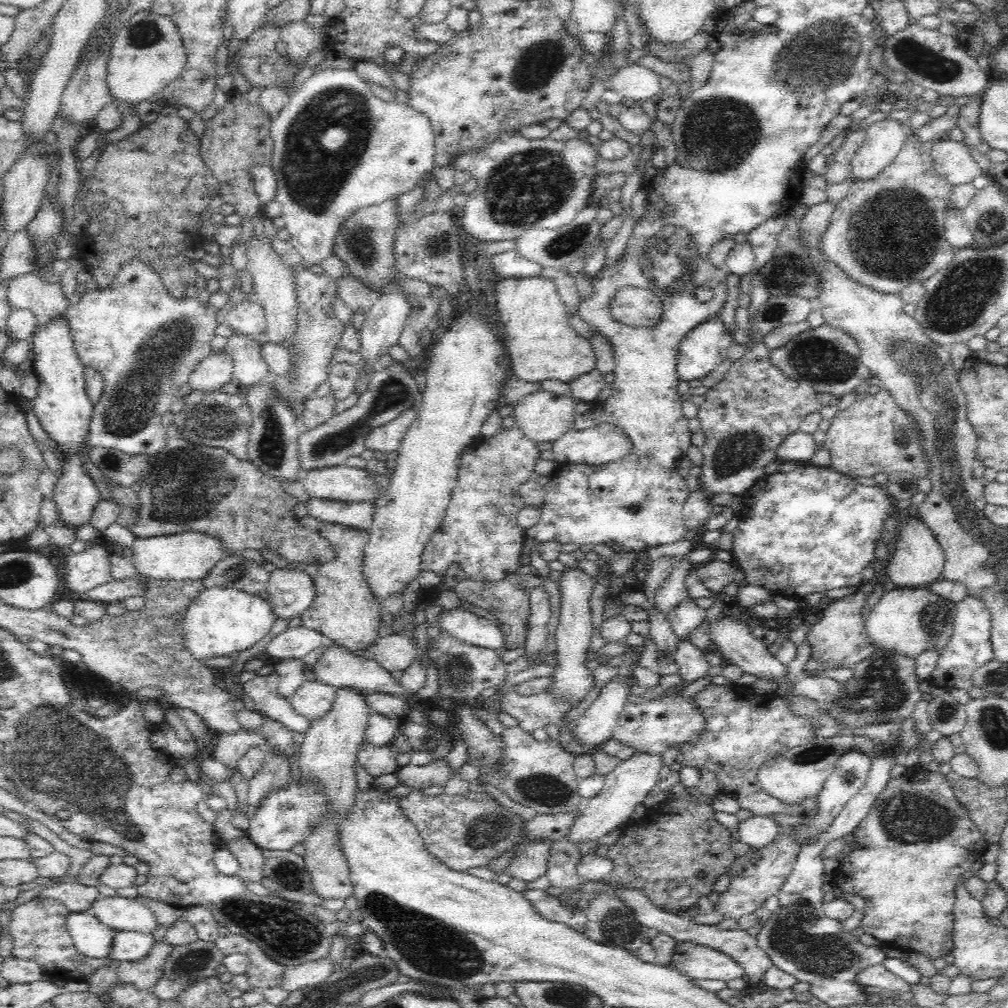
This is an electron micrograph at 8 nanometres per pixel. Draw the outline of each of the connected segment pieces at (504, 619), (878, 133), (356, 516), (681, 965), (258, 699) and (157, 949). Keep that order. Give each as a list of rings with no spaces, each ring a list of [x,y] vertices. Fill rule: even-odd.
[[[520,566],[515,573],[505,576],[498,582],[472,580],[460,576],[457,578],[444,577],[442,584],[450,590],[454,590],[459,600],[464,600],[464,602],[469,602],[471,605],[488,610],[488,613],[500,621],[502,624],[500,628],[505,639],[504,650],[515,650],[526,644],[530,624],[528,593],[534,587],[540,587],[543,584],[542,576],[538,570],[534,570],[533,568],[526,569]]]
[[[890,117],[865,128],[863,146],[852,158],[850,178],[854,181],[873,180],[881,174],[894,162],[910,132],[908,123]]]
[[[309,498],[305,503],[307,514],[325,523],[368,530],[373,521],[375,506],[372,502],[340,502]]]
[[[686,943],[686,948],[678,946],[676,958],[678,960],[674,960],[671,966],[693,980],[714,979],[727,983],[734,978],[744,977],[744,971],[738,963],[724,952],[704,945],[690,946]]]
[[[272,672],[268,676],[256,676],[250,682],[243,684],[244,695],[254,702],[253,710],[264,716],[281,722],[288,730],[306,732],[311,725],[308,717],[298,714],[290,700],[278,695],[278,674]]]
[[[162,938],[154,942],[148,956],[142,960],[118,963],[117,982],[131,984],[140,990],[151,990],[163,975],[164,963],[174,947]]]

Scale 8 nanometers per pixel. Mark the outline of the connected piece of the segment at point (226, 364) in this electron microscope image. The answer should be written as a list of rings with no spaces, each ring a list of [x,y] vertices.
[[[212,350],[206,358],[198,363],[195,371],[189,376],[191,392],[200,390],[209,395],[218,392],[228,382],[233,381],[233,362],[225,350]]]

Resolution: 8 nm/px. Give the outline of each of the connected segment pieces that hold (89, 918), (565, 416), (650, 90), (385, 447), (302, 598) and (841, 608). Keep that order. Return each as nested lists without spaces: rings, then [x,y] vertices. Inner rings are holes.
[[[70,913],[66,926],[72,944],[80,954],[95,959],[109,956],[116,932],[104,926],[92,913]]]
[[[538,389],[522,397],[514,406],[514,426],[534,442],[554,442],[573,428],[576,401]]]
[[[628,62],[619,71],[606,80],[608,88],[616,90],[626,101],[648,100],[658,96],[660,88],[660,75],[652,69],[638,63]]]
[[[412,405],[398,419],[371,430],[365,438],[365,447],[373,452],[398,451],[406,431],[412,426],[416,416],[416,406]]]
[[[276,567],[270,573],[266,590],[275,616],[287,622],[310,609],[315,597],[314,581],[302,569]]]
[[[857,590],[853,594],[835,599],[824,609],[820,619],[810,628],[806,639],[812,647],[812,658],[823,664],[837,664],[839,668],[853,668],[854,665],[873,655],[876,649],[867,636],[865,621],[862,618],[866,597],[866,594]]]

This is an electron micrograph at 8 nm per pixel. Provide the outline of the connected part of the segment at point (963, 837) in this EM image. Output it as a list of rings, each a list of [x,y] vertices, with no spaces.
[[[916,766],[913,771],[907,771],[895,779],[890,779],[885,789],[877,796],[876,802],[866,815],[866,818],[861,820],[860,824],[853,830],[853,836],[854,842],[852,851],[838,861],[838,868],[836,868],[832,876],[832,884],[834,887],[837,886],[837,888],[848,895],[848,897],[855,897],[855,900],[860,900],[859,903],[864,912],[864,917],[861,921],[863,932],[872,934],[874,938],[883,942],[883,946],[888,948],[898,950],[906,949],[910,952],[914,951],[928,954],[928,958],[931,959],[931,961],[950,953],[953,950],[953,940],[951,939],[953,924],[955,923],[953,908],[956,903],[955,891],[958,886],[958,880],[966,870],[970,870],[974,862],[981,859],[987,844],[982,833],[978,830],[976,823],[972,821],[968,809],[966,809],[966,807],[958,801],[956,795],[954,795],[954,789],[950,786],[947,776]]]

